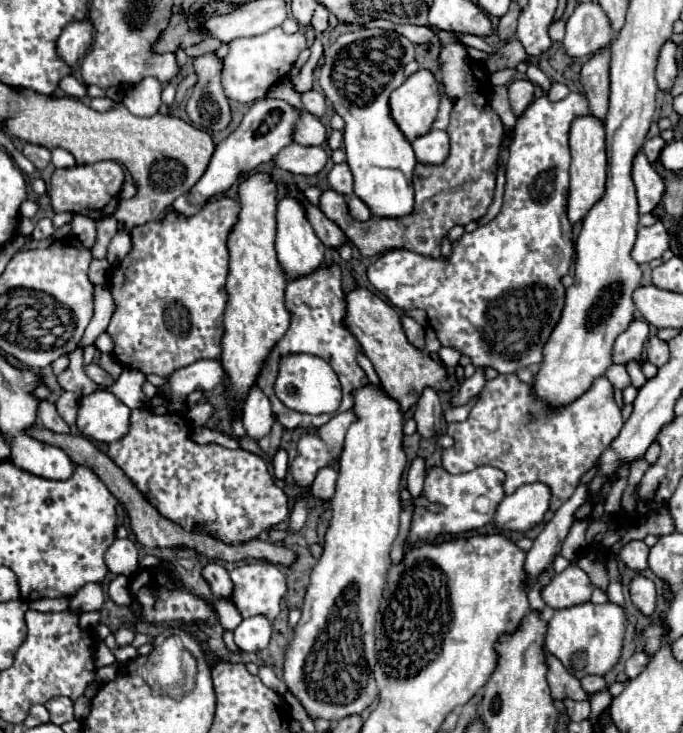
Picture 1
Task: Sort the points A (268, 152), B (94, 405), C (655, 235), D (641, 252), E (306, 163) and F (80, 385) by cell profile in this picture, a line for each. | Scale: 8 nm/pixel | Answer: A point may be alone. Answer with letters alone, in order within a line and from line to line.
A
B
C D
E
F

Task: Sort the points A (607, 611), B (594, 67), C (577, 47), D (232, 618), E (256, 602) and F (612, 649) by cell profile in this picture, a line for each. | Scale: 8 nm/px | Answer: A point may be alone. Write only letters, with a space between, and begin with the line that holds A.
A F
B
C
D
E

